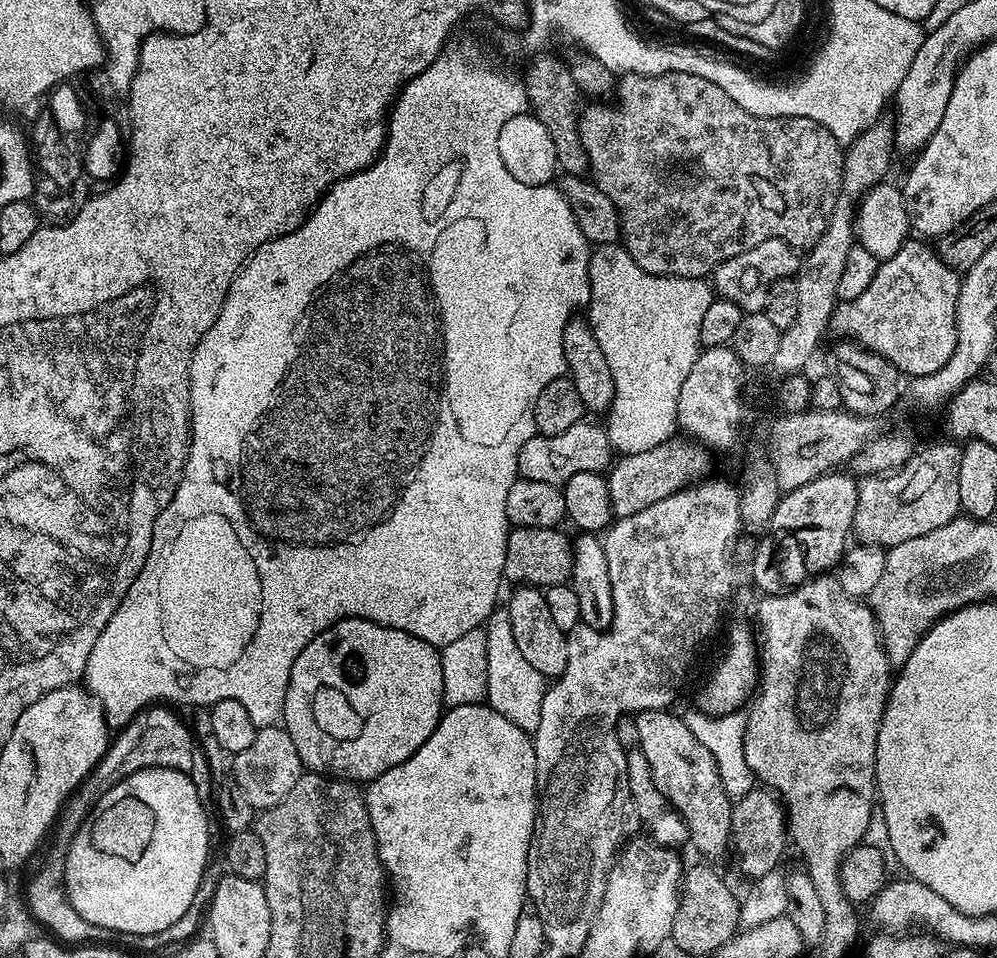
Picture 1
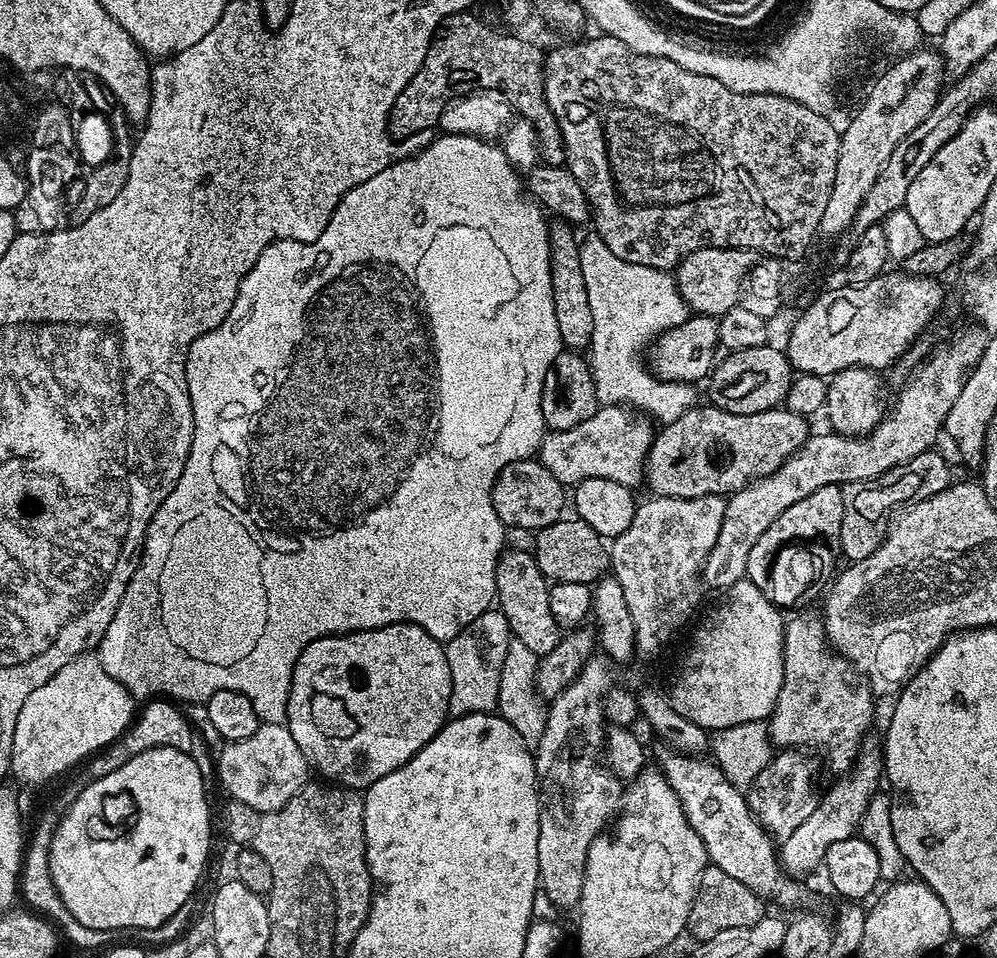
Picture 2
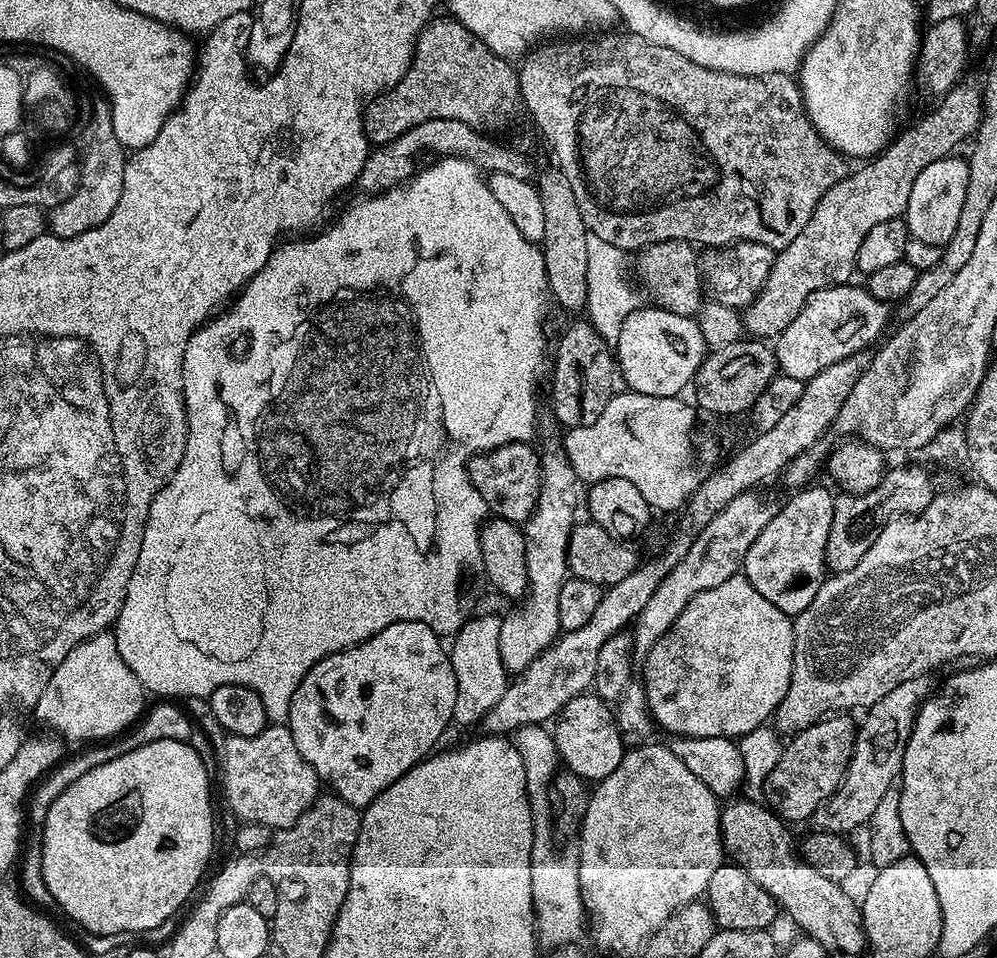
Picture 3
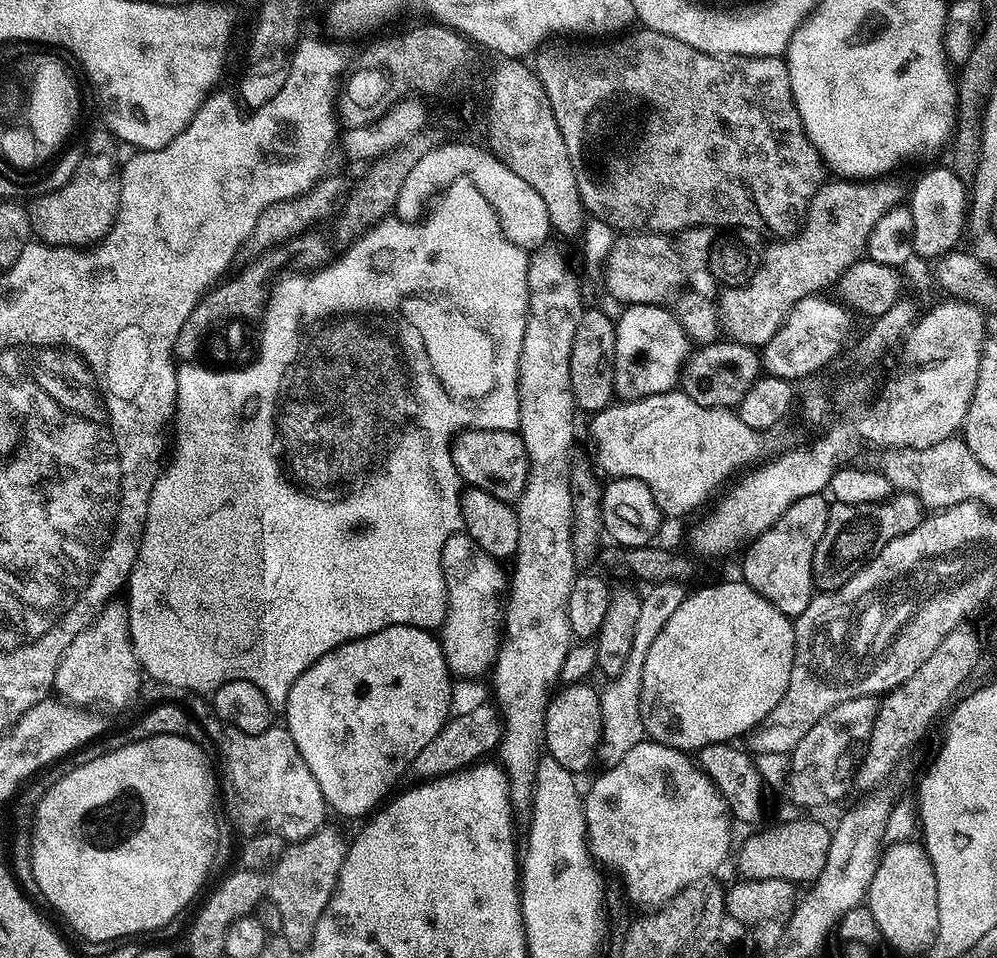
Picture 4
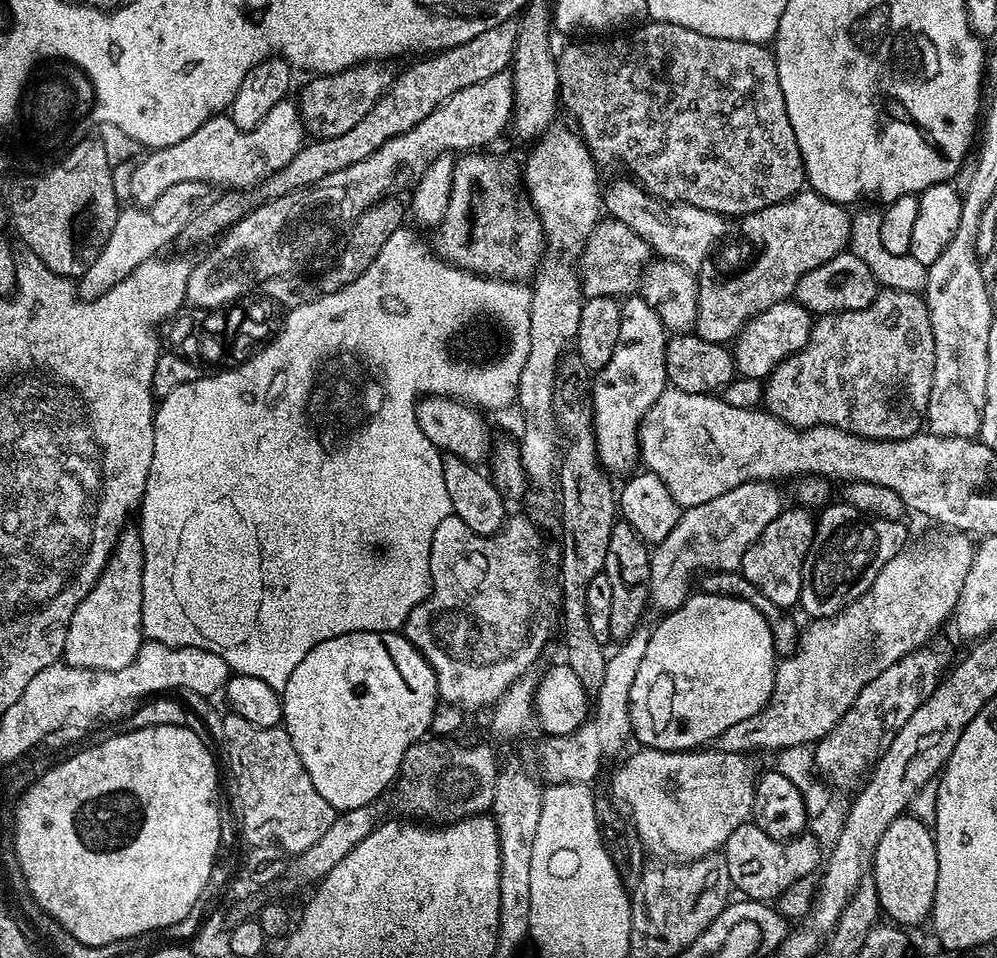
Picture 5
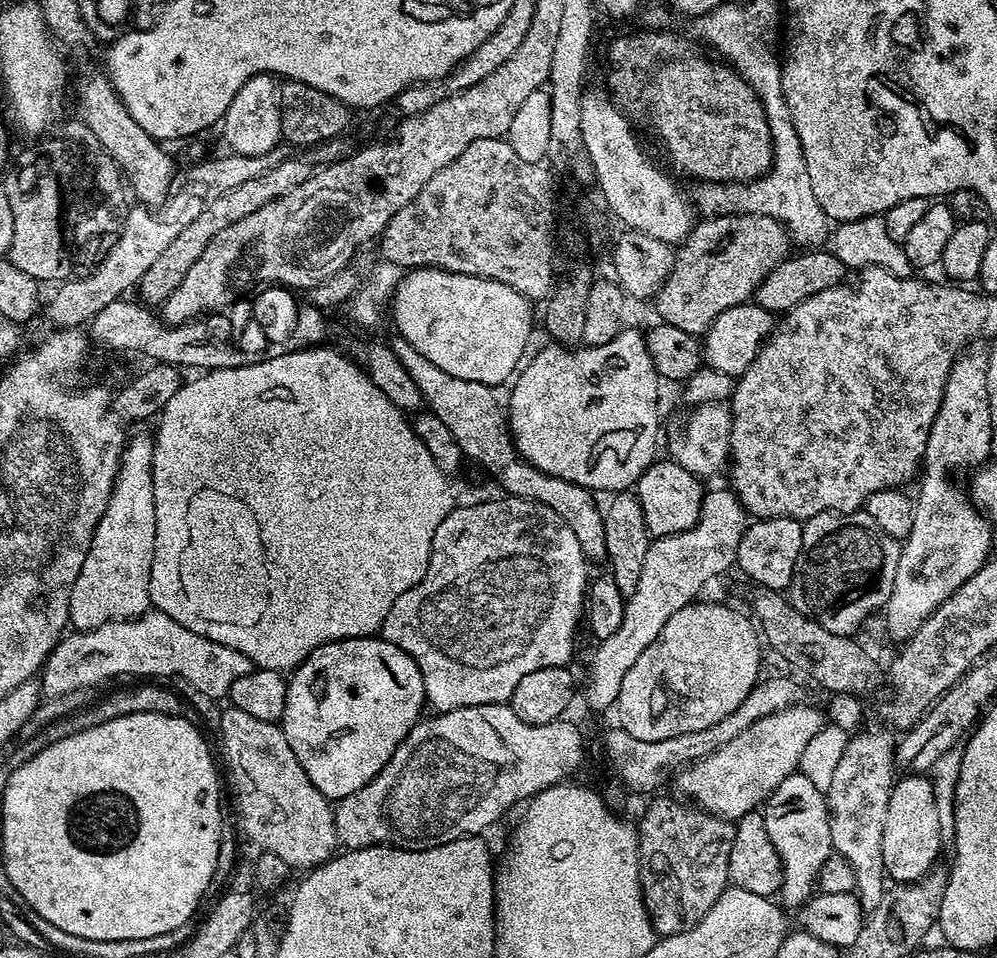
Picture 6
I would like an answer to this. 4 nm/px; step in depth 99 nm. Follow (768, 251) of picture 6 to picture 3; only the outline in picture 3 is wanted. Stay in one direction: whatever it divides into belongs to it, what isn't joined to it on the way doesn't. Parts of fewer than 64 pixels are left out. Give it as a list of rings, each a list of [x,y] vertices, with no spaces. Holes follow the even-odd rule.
[[[979,83],[955,84],[949,92],[939,97],[937,104],[940,105],[929,116],[922,117],[905,132],[903,129],[879,156],[873,156],[870,162],[865,163],[868,164],[865,168],[860,168],[857,172],[855,169],[851,174],[843,176],[837,184],[830,186],[830,190],[826,190],[826,194],[822,194],[818,206],[814,206],[814,214],[810,214],[810,222],[802,226],[802,234],[798,234],[798,238],[794,238],[790,246],[775,253],[769,277],[766,278],[757,296],[743,309],[744,330],[749,337],[779,336],[782,330],[786,330],[786,326],[790,326],[790,322],[794,322],[794,318],[798,318],[798,310],[802,310],[806,298],[810,298],[814,290],[830,288],[834,284],[847,284],[853,279],[858,246],[862,246],[862,238],[866,238],[868,231],[882,222],[901,219],[904,211],[908,209],[910,190],[914,190],[918,174],[922,174],[922,170],[926,170],[930,162],[938,162],[943,156],[953,155],[957,151],[956,147],[975,133],[981,116],[981,89]]]

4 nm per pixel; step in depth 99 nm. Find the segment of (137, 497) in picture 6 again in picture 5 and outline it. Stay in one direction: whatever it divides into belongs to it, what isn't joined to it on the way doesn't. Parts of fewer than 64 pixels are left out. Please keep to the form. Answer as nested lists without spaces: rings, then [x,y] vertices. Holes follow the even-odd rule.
[[[135,527],[121,532],[98,582],[78,602],[74,618],[66,630],[63,663],[75,668],[93,668],[95,672],[113,672],[134,660],[146,637],[142,628],[142,538]]]

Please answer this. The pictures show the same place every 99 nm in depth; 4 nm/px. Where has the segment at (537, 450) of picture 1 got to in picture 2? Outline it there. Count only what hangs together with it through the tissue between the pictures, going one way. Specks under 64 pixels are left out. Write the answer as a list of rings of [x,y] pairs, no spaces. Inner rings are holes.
[[[609,404],[597,407],[586,422],[578,422],[570,430],[549,431],[540,441],[538,459],[565,486],[578,485],[586,478],[610,478],[610,482],[622,482],[622,486],[636,490],[645,483],[644,463],[653,437],[654,424],[647,415],[631,407]]]

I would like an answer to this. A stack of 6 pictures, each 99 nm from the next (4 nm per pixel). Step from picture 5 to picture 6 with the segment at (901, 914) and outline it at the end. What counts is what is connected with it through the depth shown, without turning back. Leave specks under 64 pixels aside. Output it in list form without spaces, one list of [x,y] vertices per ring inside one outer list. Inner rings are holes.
[[[908,774],[903,778],[895,781],[890,794],[882,831],[882,859],[884,871],[891,879],[893,876],[893,881],[911,884],[937,867],[942,833],[931,779],[924,774]]]

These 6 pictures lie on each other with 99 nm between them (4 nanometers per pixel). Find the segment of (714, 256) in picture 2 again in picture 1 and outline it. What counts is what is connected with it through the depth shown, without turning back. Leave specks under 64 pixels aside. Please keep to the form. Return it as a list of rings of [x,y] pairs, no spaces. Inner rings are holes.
[[[778,238],[758,242],[750,250],[722,262],[712,273],[710,280],[715,291],[725,300],[733,300],[747,313],[763,313],[768,306],[769,292],[780,279],[795,277],[800,271],[802,256],[797,249],[790,247]]]

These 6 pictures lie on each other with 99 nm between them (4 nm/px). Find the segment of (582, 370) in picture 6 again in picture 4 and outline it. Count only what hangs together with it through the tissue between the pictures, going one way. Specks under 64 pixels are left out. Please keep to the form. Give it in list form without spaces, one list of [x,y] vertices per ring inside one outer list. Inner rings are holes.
[[[630,304],[623,309],[616,325],[616,357],[614,358],[614,382],[612,387],[621,401],[641,400],[659,392],[670,392],[677,387],[680,369],[690,351],[690,341],[684,328],[677,322],[675,315],[660,304]]]

